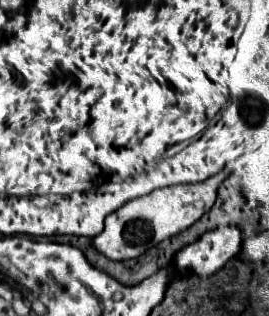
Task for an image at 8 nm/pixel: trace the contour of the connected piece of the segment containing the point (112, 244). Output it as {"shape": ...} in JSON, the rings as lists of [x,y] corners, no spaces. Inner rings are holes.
{"shape":[[[227,170],[207,178],[203,184],[177,184],[175,188],[157,188],[155,192],[123,204],[105,218],[105,230],[93,238],[95,248],[109,260],[129,260],[157,246],[161,240],[179,234],[197,222],[215,202],[219,184],[229,176]]]}

